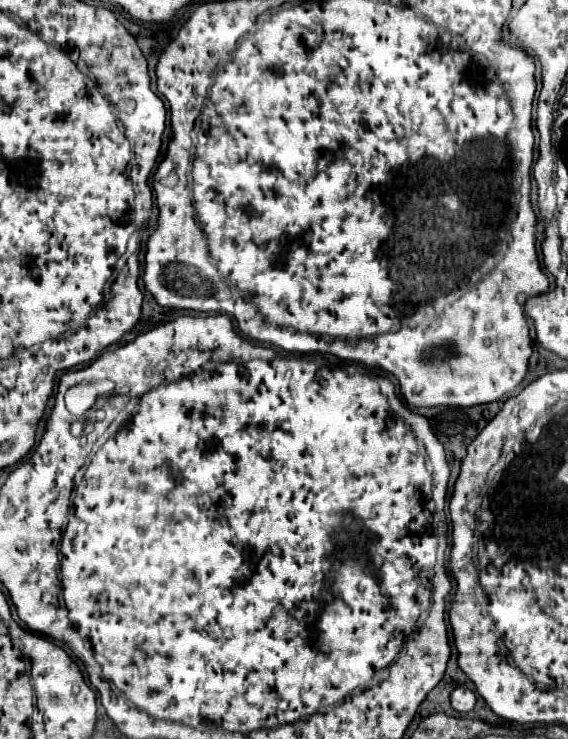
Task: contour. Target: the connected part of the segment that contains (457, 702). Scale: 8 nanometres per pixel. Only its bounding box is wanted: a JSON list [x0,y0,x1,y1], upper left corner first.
[450,688,476,712]

